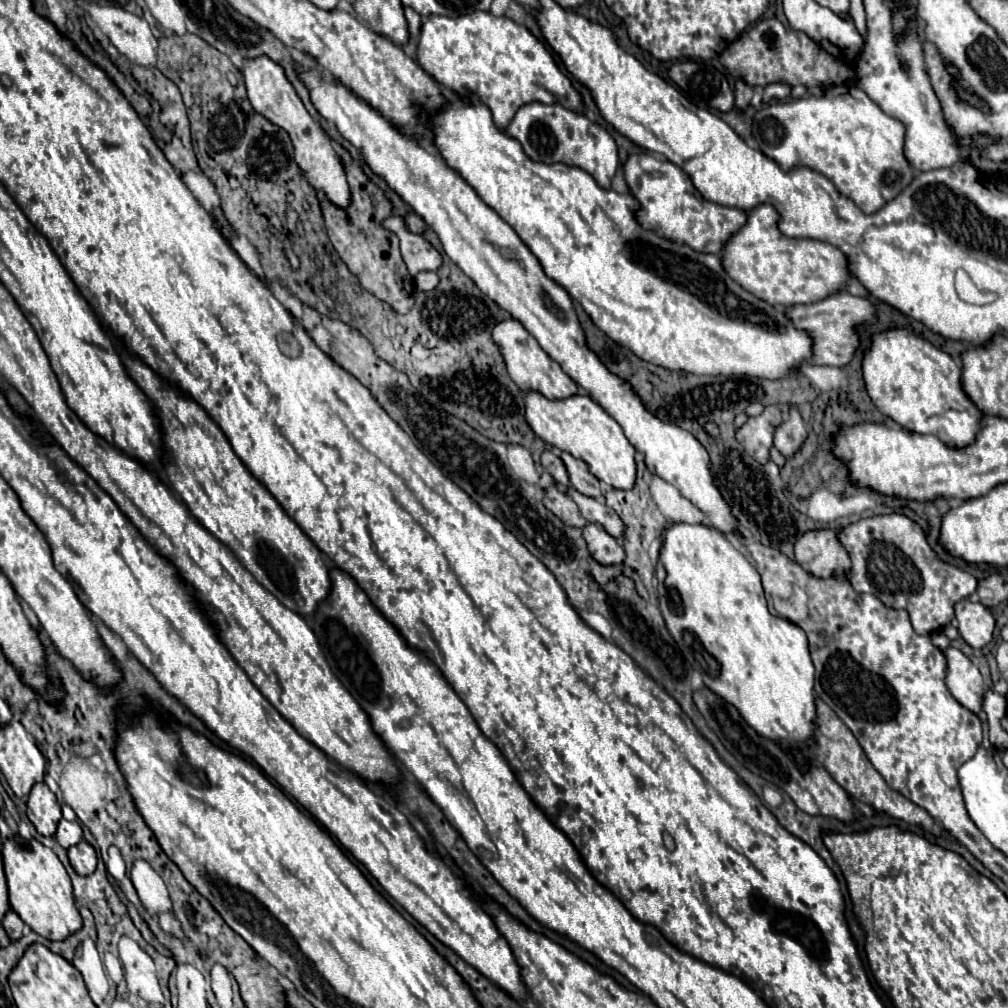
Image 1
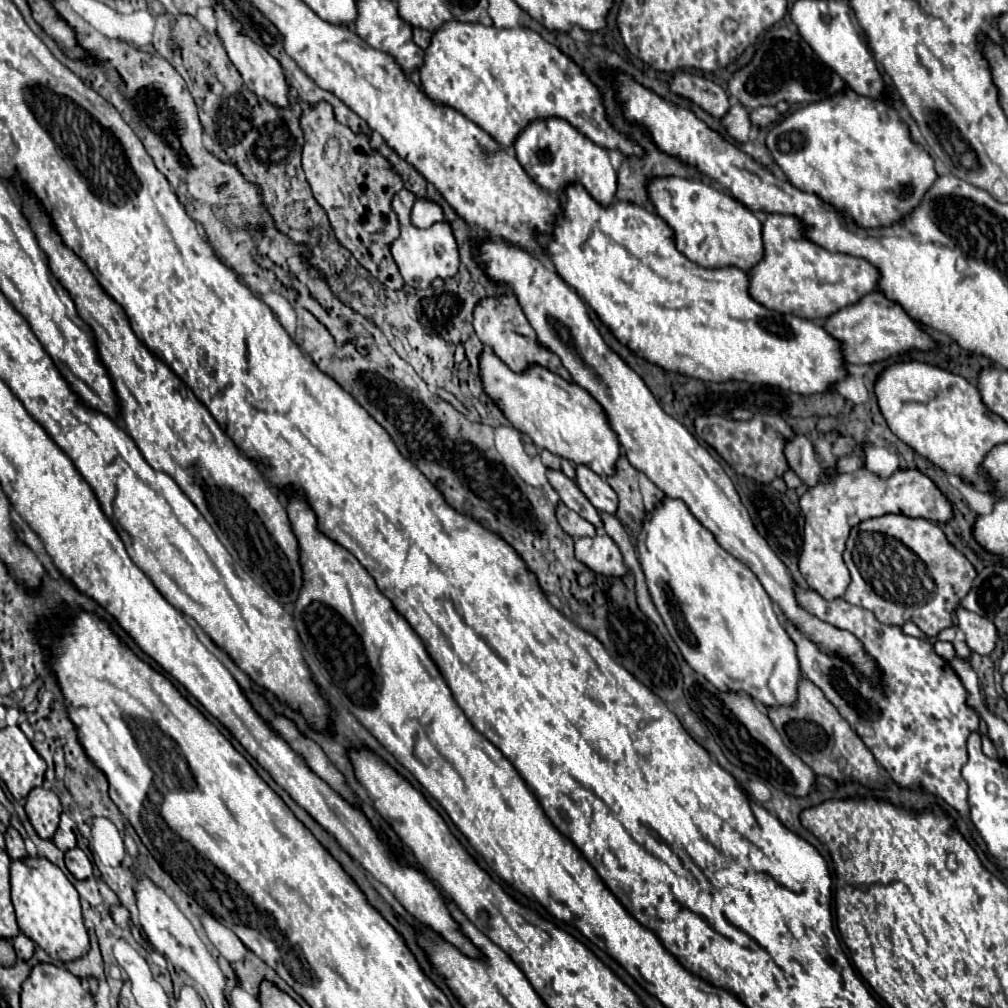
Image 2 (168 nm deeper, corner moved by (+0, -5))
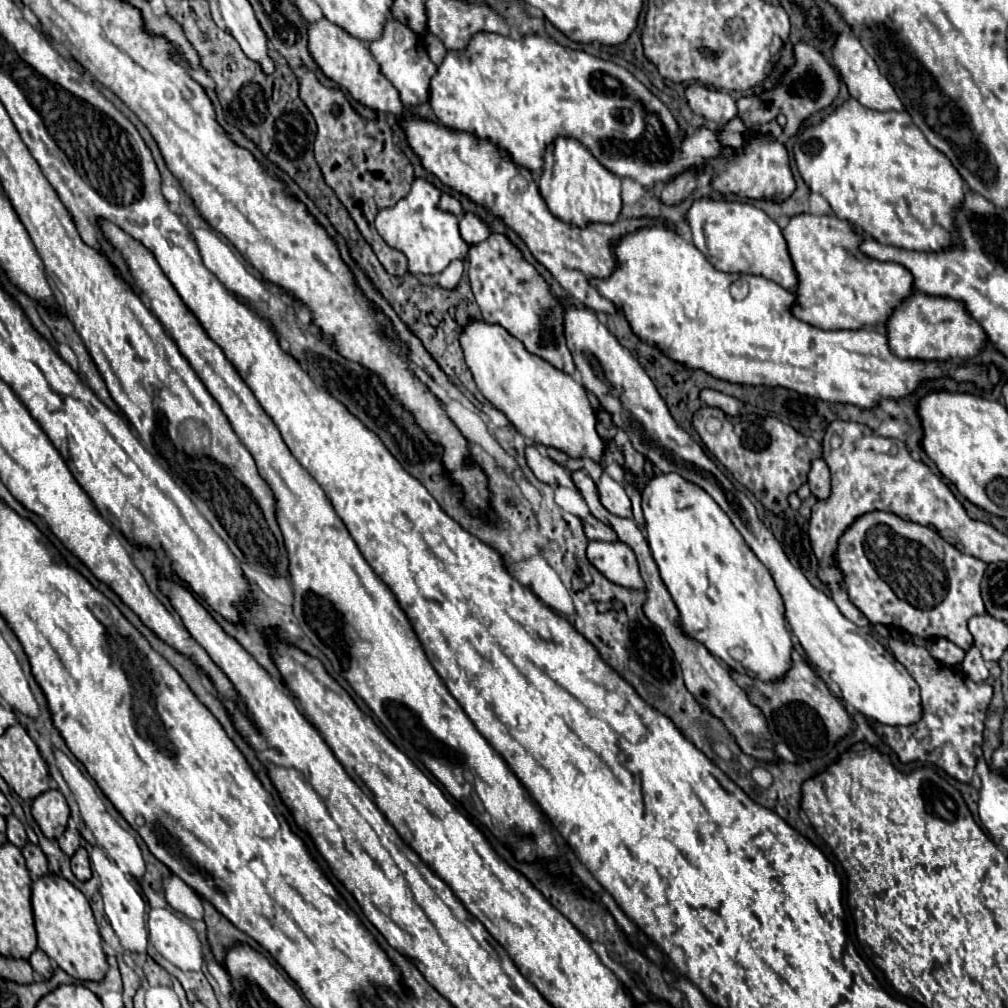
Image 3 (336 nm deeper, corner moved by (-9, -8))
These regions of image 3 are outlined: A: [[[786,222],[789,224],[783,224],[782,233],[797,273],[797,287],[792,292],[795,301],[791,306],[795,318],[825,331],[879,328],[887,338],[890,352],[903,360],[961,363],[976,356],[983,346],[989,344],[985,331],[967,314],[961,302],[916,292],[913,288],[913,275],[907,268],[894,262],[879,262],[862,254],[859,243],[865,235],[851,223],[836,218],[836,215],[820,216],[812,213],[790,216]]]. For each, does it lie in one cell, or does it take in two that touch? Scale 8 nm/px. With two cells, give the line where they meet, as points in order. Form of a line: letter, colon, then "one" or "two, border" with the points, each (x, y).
A: two, border (913, 291), (890, 312), (884, 321), (883, 329)

